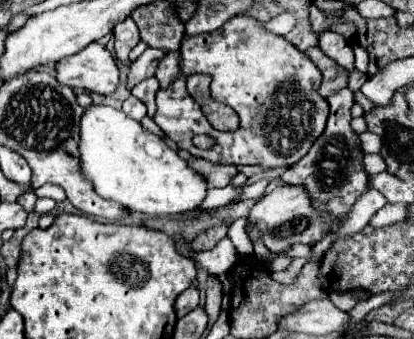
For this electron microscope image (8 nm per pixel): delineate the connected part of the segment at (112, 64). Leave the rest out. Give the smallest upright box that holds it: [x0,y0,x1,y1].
[58,42,122,94]

